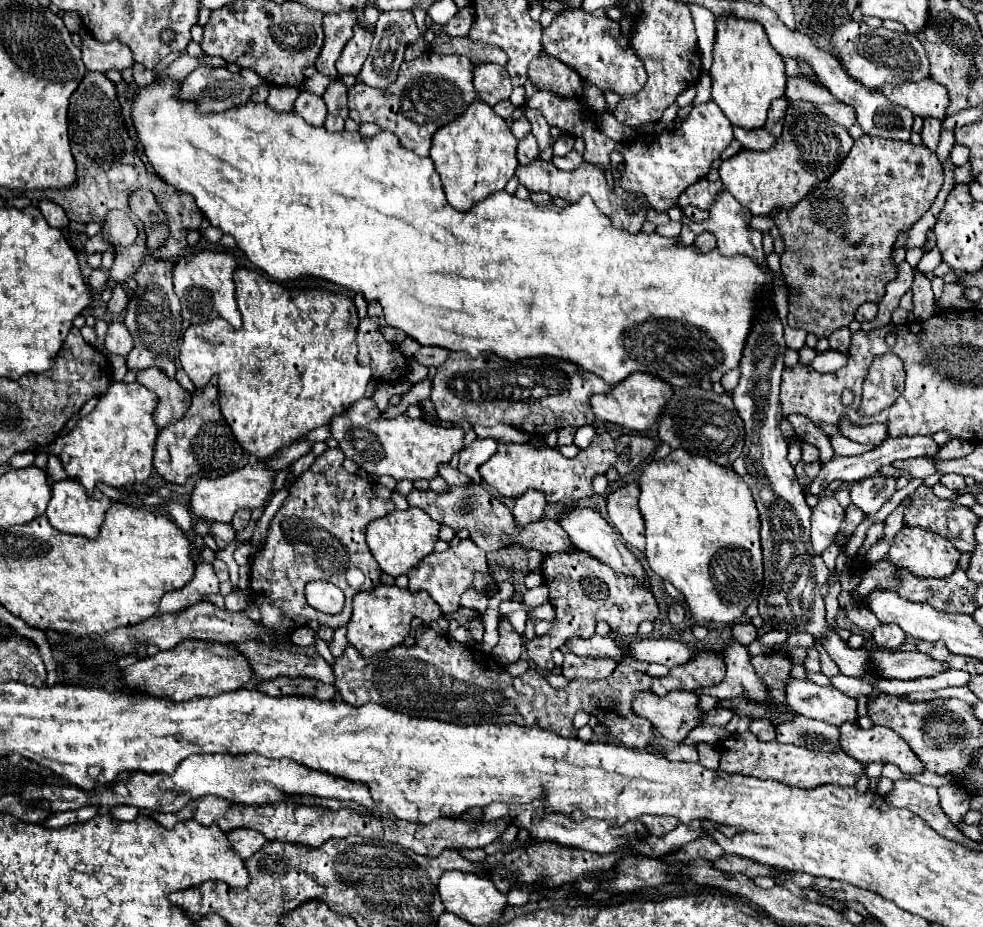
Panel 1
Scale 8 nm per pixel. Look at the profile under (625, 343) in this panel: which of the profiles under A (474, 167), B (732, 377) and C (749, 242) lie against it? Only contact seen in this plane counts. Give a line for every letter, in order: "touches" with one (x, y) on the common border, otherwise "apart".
A: touches (445, 195)
B: touches (728, 371)
C: touches (742, 255)

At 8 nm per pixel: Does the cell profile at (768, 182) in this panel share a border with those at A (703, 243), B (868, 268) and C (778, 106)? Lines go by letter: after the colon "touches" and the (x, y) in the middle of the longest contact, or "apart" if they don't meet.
A: apart
B: touches (819, 185)
C: touches (784, 120)

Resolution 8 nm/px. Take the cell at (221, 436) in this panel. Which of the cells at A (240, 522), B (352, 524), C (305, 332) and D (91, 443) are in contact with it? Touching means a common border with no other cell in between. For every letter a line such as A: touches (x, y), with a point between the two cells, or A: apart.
A: apart
B: apart
C: touches (220, 411)
D: touches (154, 450)

